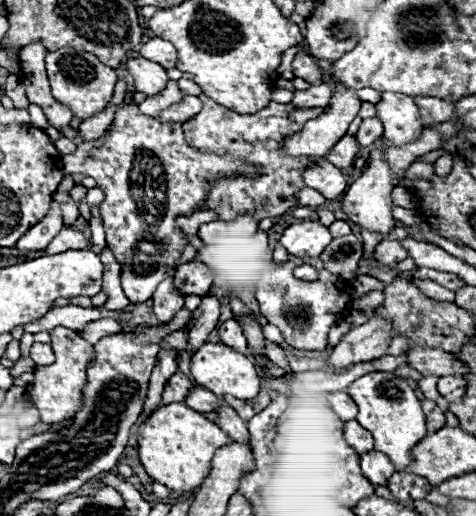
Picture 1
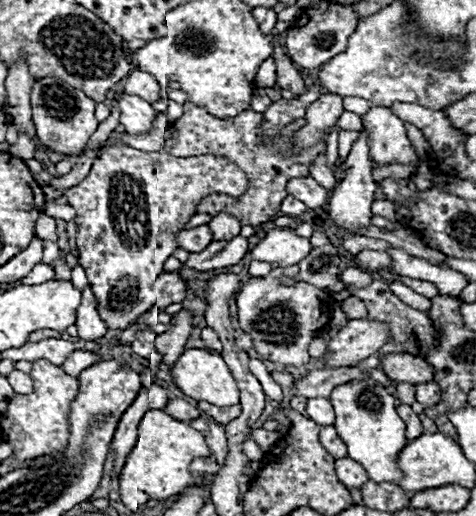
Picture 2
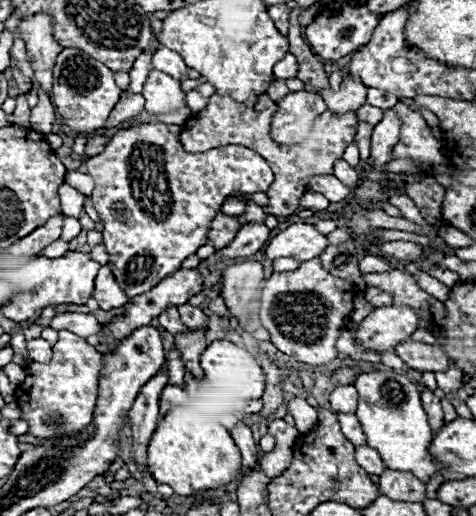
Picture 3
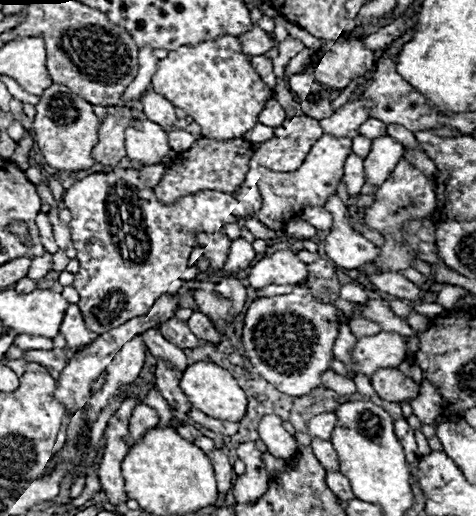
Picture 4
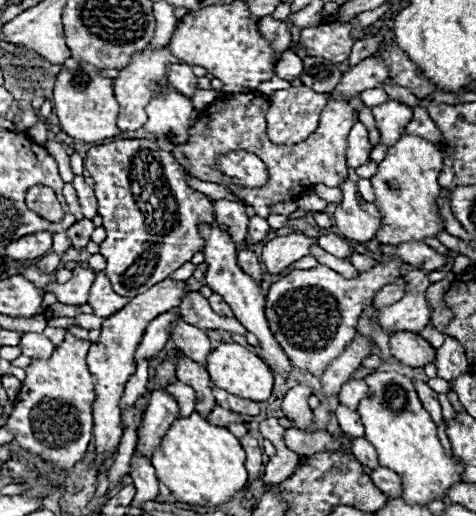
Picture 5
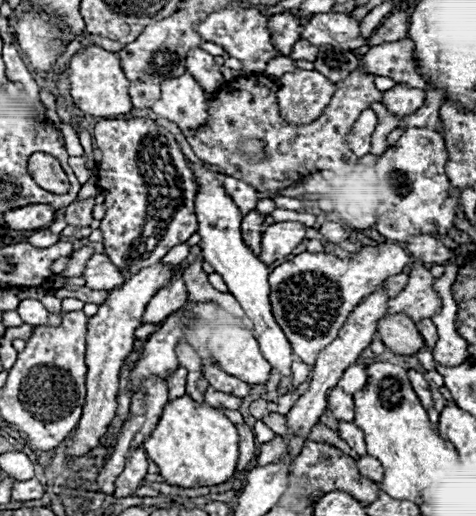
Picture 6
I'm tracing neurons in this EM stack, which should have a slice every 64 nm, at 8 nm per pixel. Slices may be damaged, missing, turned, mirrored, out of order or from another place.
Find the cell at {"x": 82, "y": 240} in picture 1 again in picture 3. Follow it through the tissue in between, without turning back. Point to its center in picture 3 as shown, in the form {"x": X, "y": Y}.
{"x": 60, "y": 247}

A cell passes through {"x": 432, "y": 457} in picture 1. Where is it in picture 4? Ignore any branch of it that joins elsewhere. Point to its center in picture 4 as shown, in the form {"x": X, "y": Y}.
{"x": 446, "y": 491}

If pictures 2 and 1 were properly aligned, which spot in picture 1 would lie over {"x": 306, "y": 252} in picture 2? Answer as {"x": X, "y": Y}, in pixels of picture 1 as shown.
{"x": 327, "y": 244}

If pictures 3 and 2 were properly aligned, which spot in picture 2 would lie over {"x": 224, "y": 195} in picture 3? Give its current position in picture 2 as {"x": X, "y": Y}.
{"x": 203, "y": 202}

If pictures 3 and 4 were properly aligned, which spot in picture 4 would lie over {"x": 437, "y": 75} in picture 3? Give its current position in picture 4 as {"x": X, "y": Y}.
{"x": 433, "y": 110}

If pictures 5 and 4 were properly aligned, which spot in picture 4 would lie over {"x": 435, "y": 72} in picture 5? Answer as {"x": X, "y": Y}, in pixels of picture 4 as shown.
{"x": 432, "y": 107}

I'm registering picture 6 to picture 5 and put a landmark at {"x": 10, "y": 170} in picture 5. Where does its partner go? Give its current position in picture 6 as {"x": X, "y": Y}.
{"x": 18, "y": 138}

